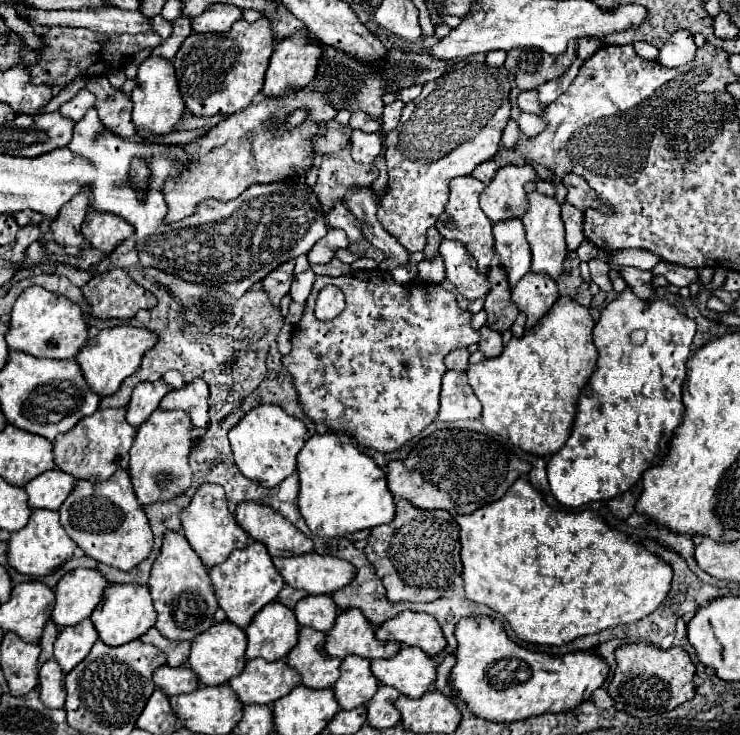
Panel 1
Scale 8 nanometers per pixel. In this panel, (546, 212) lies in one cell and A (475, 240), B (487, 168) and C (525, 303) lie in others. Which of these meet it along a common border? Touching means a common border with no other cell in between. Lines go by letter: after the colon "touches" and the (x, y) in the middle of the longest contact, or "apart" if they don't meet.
A: apart
B: apart
C: touches (543, 273)

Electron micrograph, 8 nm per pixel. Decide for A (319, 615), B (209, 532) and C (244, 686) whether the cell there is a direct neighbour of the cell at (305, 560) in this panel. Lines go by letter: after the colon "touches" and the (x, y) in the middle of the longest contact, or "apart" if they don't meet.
A: touches (319, 594)
B: apart
C: apart

